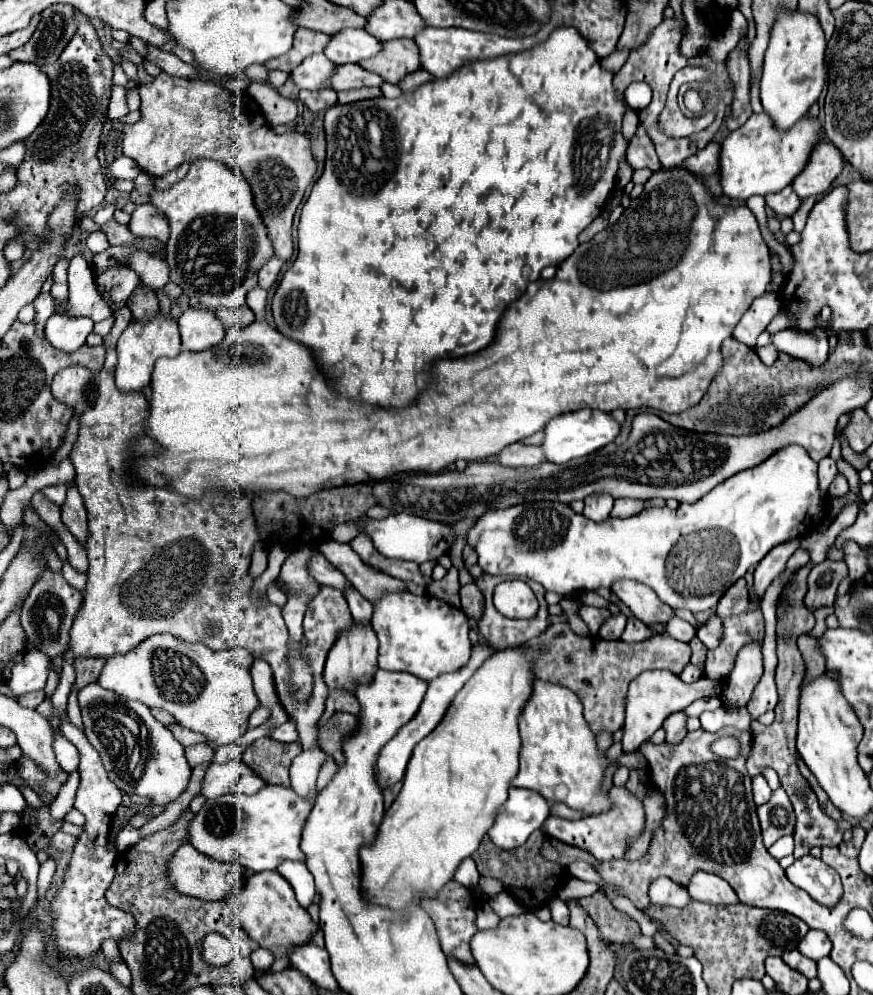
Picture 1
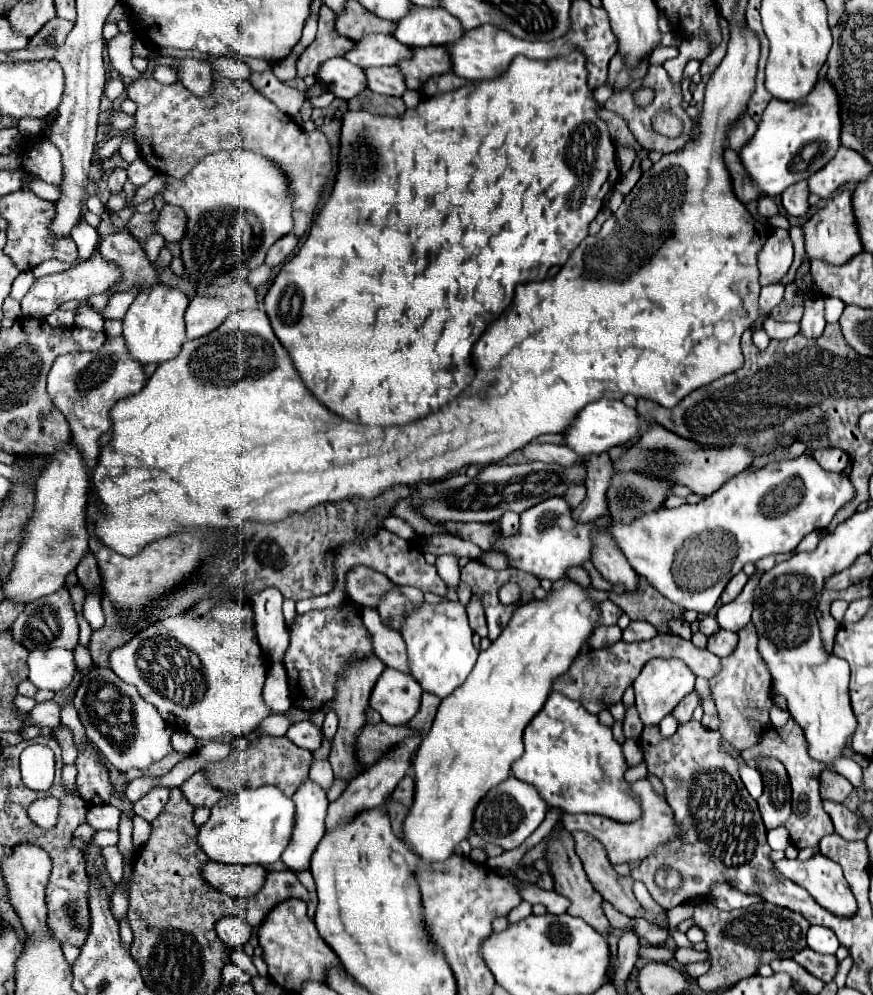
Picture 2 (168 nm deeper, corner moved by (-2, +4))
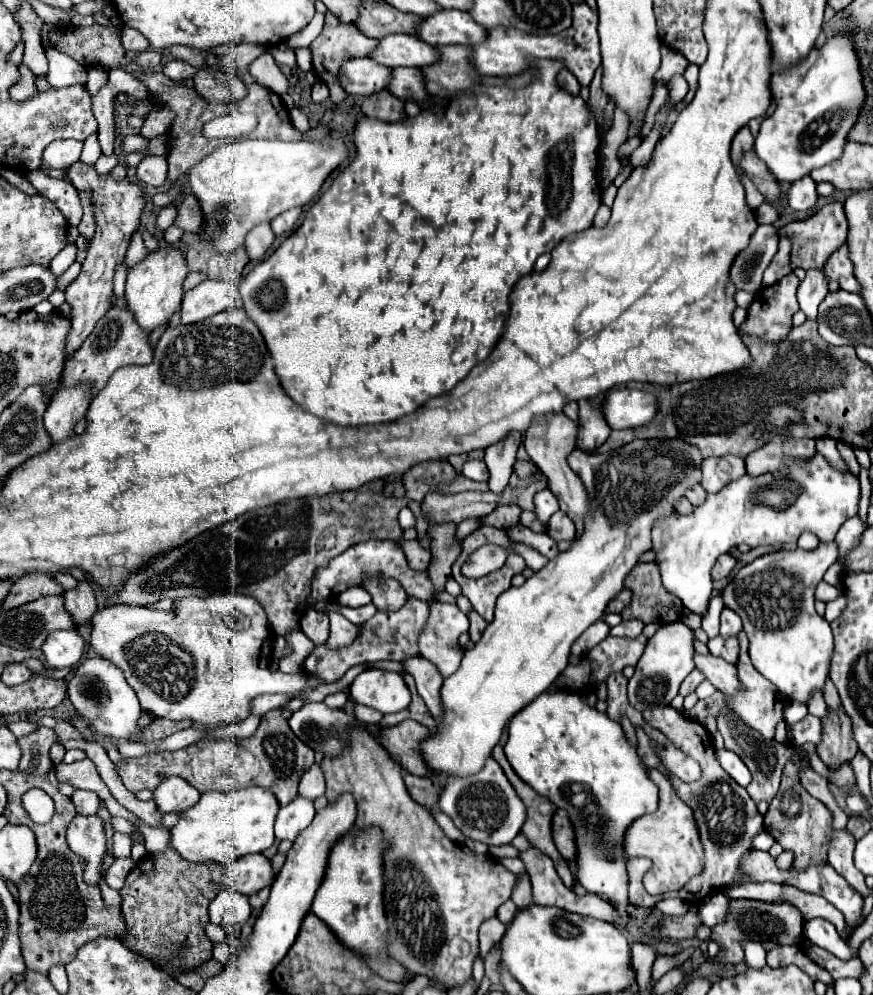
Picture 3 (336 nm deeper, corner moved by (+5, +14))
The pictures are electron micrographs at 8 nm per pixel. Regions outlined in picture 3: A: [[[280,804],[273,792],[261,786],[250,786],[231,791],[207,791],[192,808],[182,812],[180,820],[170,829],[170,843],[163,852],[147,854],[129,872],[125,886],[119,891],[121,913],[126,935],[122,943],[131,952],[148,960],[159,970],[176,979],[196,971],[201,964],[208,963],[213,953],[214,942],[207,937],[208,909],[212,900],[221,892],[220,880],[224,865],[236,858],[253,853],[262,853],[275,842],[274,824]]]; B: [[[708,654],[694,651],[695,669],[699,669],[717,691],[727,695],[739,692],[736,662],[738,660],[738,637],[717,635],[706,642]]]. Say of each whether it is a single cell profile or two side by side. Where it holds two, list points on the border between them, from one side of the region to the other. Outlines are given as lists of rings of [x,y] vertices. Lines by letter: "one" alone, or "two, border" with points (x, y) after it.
A: two, border (170, 842), (185, 859), (193, 862), (213, 861), (222, 866)
B: two, border (709, 653), (717, 655), (735, 665)

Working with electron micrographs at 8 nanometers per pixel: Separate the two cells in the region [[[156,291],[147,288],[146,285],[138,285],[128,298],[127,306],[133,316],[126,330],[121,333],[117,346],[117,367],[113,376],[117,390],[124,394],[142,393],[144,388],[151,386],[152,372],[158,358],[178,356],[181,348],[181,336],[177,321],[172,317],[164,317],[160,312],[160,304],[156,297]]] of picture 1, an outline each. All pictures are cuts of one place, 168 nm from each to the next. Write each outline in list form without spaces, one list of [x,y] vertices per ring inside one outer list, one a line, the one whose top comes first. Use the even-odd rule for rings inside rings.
[[[138,285],[128,298],[127,306],[130,308],[133,321],[149,322],[160,313],[160,304],[156,297],[156,291],[147,288],[146,285]]]
[[[161,312],[149,322],[131,321],[114,349],[118,362],[113,376],[117,390],[124,394],[142,393],[144,388],[151,386],[152,372],[158,358],[172,358],[183,351],[177,321],[173,321],[172,317],[164,317]]]

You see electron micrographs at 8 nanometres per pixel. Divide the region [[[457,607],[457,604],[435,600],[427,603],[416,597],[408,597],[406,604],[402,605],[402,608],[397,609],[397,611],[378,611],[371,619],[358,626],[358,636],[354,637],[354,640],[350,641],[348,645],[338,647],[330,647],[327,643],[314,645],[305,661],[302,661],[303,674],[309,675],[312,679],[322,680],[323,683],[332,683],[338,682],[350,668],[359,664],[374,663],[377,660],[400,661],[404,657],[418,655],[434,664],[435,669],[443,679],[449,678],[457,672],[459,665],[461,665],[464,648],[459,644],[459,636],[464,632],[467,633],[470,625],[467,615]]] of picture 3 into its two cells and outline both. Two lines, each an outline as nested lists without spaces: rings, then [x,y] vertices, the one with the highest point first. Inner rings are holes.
[[[408,597],[406,604],[397,611],[378,611],[364,624],[358,626],[358,636],[348,645],[330,647],[327,643],[314,645],[302,661],[303,674],[323,683],[338,682],[350,668],[379,660],[400,661],[404,657],[418,655],[418,637],[429,615],[429,603],[416,597]]]
[[[430,601],[429,615],[425,627],[422,628],[418,637],[418,656],[422,656],[422,659],[429,660],[431,664],[434,664],[443,679],[449,678],[459,669],[464,653],[464,648],[459,644],[459,636],[464,632],[467,633],[470,625],[467,615],[457,607],[457,604]]]

